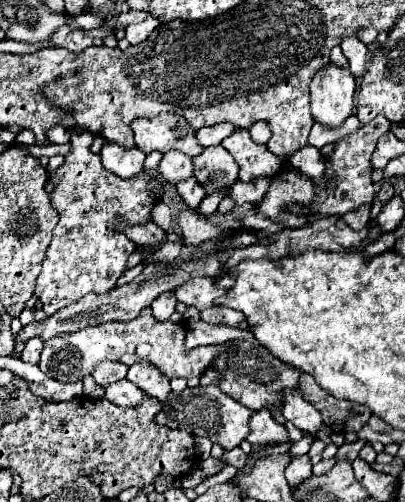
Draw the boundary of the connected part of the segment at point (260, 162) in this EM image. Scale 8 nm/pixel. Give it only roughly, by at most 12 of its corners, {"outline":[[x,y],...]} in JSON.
{"outline":[[236,129],[222,147],[240,167],[240,181],[272,177],[282,161]]}

